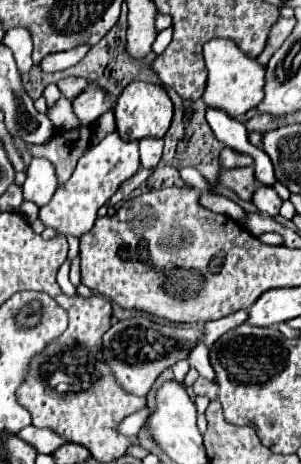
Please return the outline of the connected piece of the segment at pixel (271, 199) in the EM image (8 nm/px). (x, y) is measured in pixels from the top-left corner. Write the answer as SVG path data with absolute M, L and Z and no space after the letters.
M260 184L252 196L252 204L260 210L260 212L266 212L270 216L276 216L280 206L282 206L282 200L280 196L276 194L274 188L266 188L264 184Z

